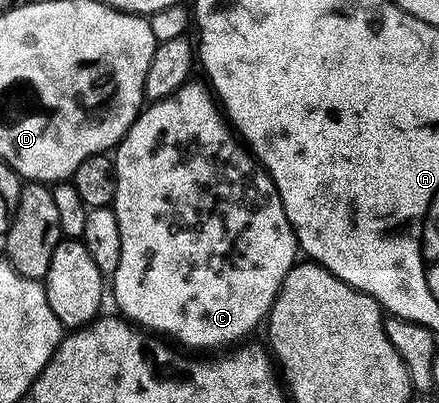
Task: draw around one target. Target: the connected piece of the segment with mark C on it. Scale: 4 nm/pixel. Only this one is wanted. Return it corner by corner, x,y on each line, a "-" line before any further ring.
188,82
184,88
177,90
169,98
154,101
150,106
144,107
127,137
114,149
117,198
113,207
117,214
117,226
121,226
121,266
117,266
113,283
115,283
115,304
119,307
117,312
122,319
148,334
166,338
168,341
176,340
171,342
180,349
192,348
195,351
192,353
195,354
219,354
250,341
254,337
251,335
258,328
260,331
264,327
265,321
270,317
271,308
281,294
285,278
300,259
301,249
293,226
285,214
281,194
277,194
273,178
241,143
231,125
221,115
212,93
202,83
201,85
195,83

